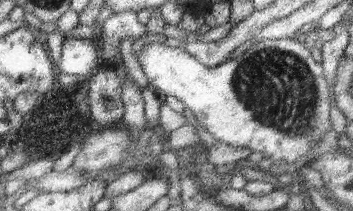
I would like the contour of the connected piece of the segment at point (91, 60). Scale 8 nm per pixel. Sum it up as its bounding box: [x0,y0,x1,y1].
[59,37,104,81]

